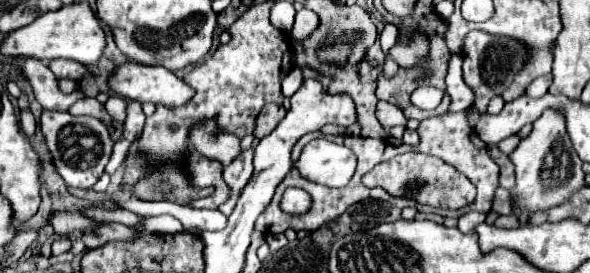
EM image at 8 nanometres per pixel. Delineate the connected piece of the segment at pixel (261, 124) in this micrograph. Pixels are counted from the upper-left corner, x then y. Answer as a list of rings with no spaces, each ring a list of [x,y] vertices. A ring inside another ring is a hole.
[[[266,103],[266,107],[262,107],[262,113],[256,119],[256,131],[254,137],[262,139],[268,133],[272,133],[276,129],[276,125],[284,119],[284,107],[278,107],[276,103]]]

